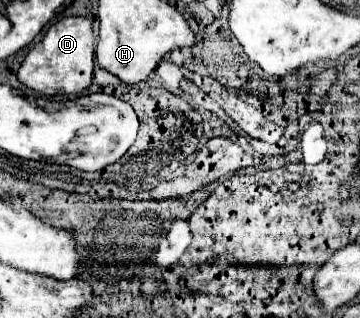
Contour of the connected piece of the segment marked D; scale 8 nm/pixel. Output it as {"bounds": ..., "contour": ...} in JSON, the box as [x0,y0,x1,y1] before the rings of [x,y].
{"bounds":[17,17,95,95],"contour":[[[61,17],[53,23],[45,37],[27,53],[21,63],[17,77],[19,81],[43,95],[59,95],[59,93],[81,93],[91,87],[95,69],[95,35],[91,29],[91,19],[87,17]]]}

